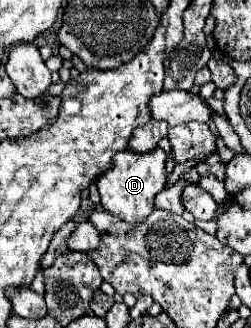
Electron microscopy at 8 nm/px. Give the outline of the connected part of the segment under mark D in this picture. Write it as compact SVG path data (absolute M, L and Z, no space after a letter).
M155 147L149 153L135 153L131 149L119 151L113 157L113 169L109 169L97 179L97 189L101 195L103 209L129 223L143 221L153 211L155 195L167 185L165 159L167 159L167 153L161 147Z

